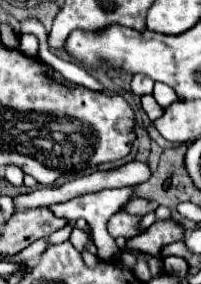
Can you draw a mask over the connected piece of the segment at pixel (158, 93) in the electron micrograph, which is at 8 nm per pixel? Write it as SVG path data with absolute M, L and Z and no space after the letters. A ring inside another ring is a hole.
M155 82L152 95L159 105L164 108L178 100L174 89L161 82Z

